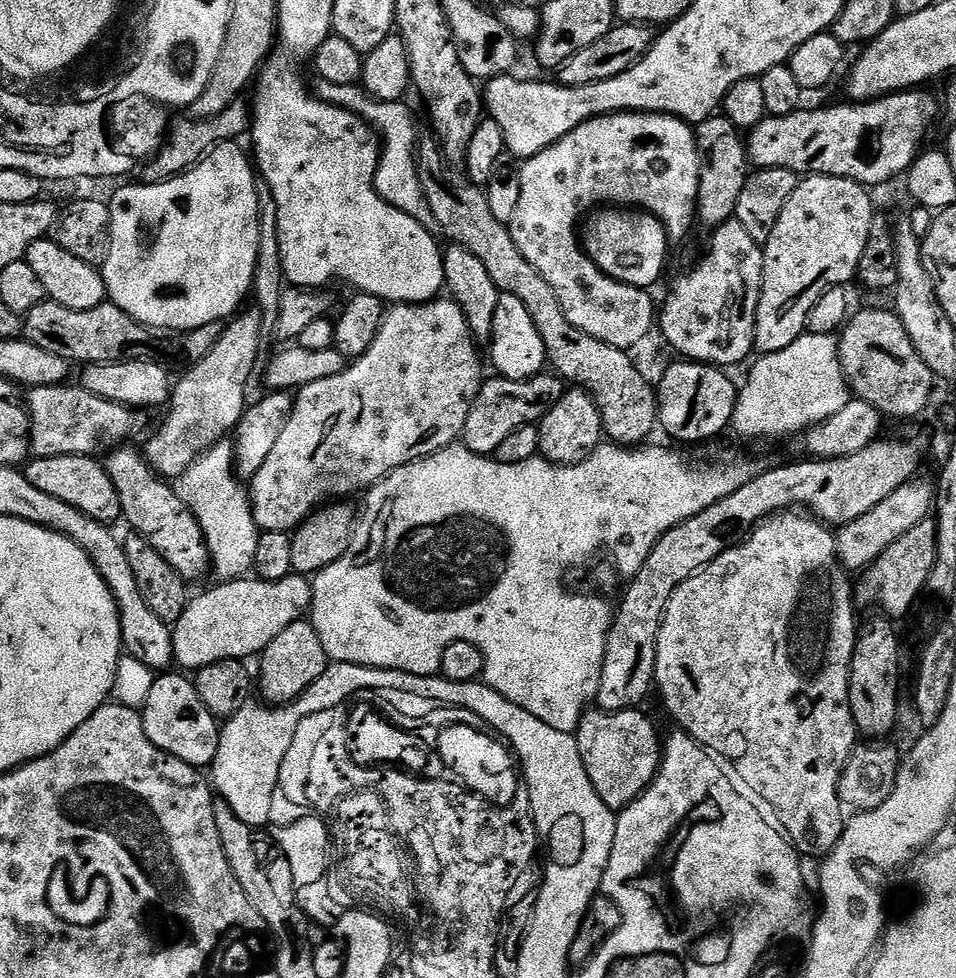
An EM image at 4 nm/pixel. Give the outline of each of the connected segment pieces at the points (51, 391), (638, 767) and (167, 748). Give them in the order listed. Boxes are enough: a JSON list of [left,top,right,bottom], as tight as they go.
[[26,383,133,457],[574,710,662,810],[142,674,221,770]]

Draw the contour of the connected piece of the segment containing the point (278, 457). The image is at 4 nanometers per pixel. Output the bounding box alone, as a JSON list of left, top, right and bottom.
[250,298,486,533]

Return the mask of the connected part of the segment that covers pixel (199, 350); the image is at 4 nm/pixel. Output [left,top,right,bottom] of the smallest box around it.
[22,298,224,370]

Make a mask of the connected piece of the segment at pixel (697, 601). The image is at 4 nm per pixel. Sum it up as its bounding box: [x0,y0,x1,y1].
[654,510,858,858]

